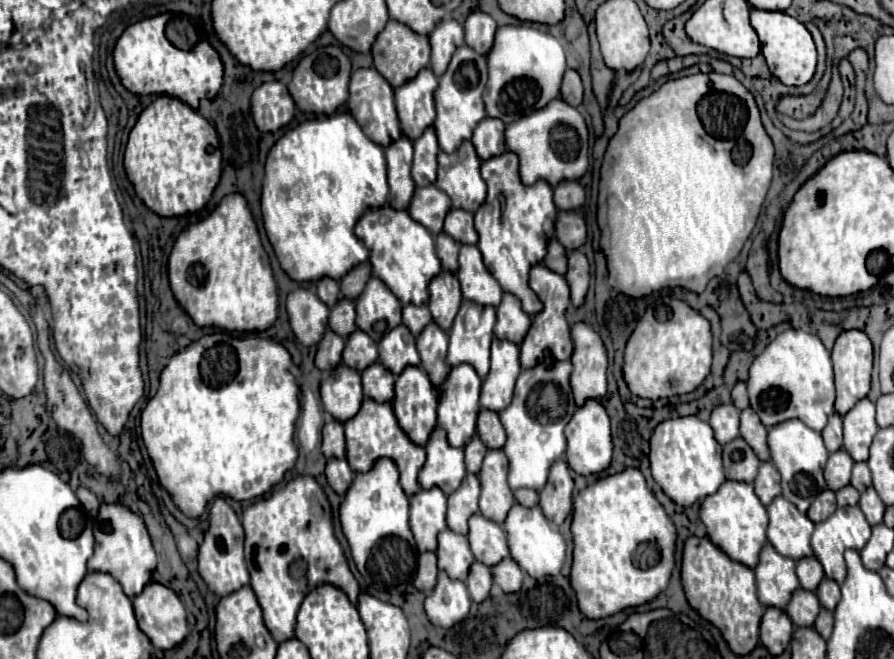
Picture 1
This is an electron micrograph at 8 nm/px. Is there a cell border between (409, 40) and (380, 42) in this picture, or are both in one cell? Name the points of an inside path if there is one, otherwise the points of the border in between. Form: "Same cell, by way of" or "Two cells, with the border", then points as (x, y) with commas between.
Same cell, by way of (389, 49)

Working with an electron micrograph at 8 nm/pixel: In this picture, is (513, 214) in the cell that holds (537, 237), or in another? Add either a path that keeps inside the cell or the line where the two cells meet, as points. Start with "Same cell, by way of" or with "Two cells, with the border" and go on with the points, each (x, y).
Same cell, by way of (523, 239)

